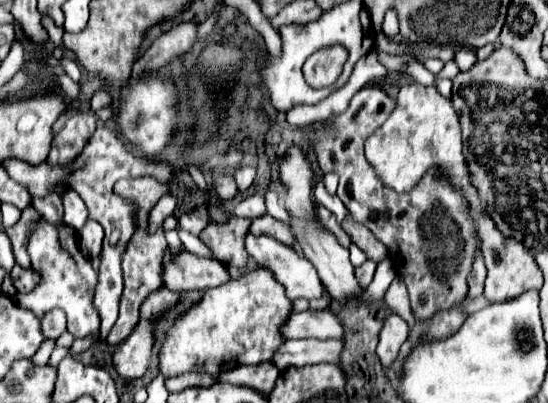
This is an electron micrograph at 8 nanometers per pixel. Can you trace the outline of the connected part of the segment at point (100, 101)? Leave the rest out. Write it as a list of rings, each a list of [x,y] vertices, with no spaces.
[[[101,89],[101,91],[97,91],[97,93],[91,97],[89,107],[93,111],[97,111],[97,109],[103,109],[103,107],[107,107],[111,101],[113,101],[111,93],[109,93],[109,91],[105,91],[105,89]]]

